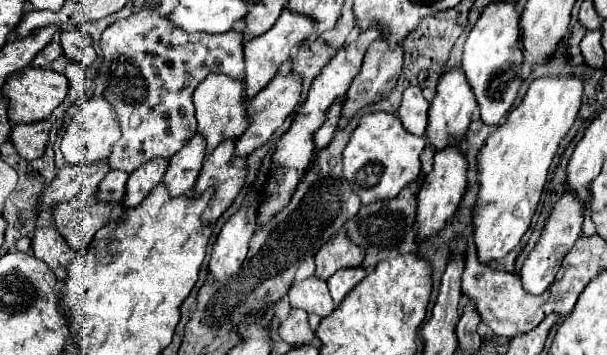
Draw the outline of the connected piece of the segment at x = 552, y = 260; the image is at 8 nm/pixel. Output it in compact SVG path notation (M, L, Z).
M566 191L560 197L560 201L554 205L554 211L552 211L550 219L546 221L542 237L538 239L534 251L528 255L528 259L524 261L524 267L520 271L520 279L522 279L522 285L524 285L526 293L540 295L550 287L550 283L554 281L564 257L570 253L570 249L574 247L574 241L582 233L582 215L584 215L584 211L582 211L582 205L578 201L578 197Z

